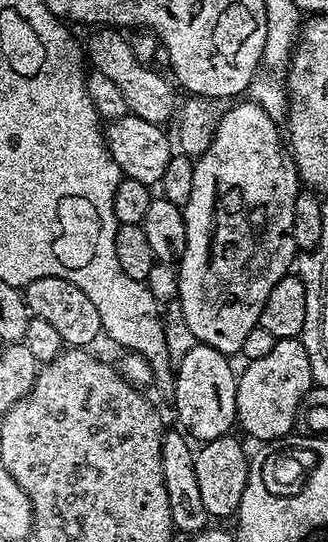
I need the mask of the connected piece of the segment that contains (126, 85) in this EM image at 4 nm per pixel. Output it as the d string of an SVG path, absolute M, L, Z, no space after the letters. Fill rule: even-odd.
M110 25L100 26L85 43L85 59L94 70L100 71L120 89L125 97L125 105L130 114L141 117L150 123L162 124L177 105L177 98L171 92L172 84L162 79L151 65L134 56L128 36L122 30ZM171 86L171 87L170 87ZM172 109L172 111L171 111Z

